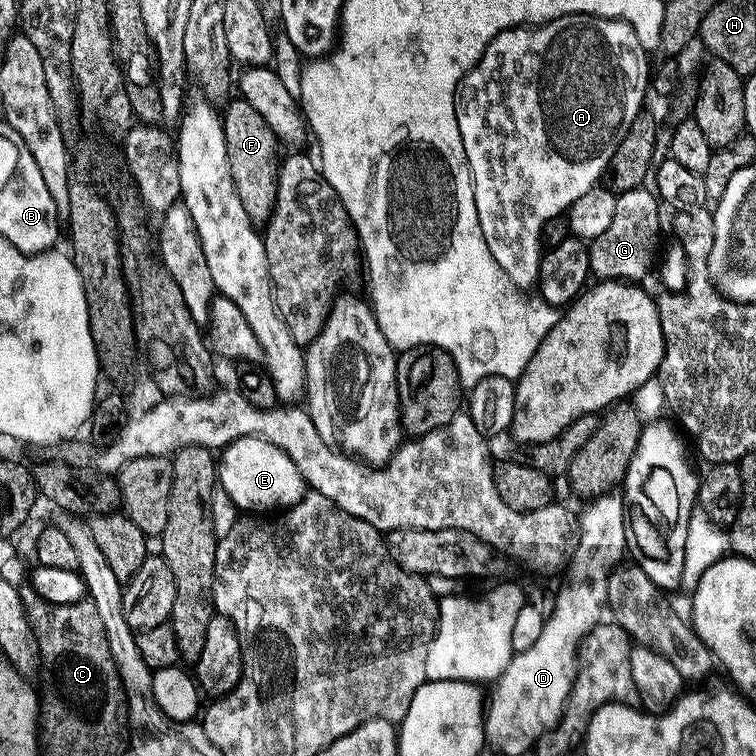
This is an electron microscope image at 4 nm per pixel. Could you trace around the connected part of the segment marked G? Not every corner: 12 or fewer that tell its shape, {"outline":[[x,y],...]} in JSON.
{"outline":[[655,191],[619,193],[590,241],[597,281],[640,282],[658,256]]}

